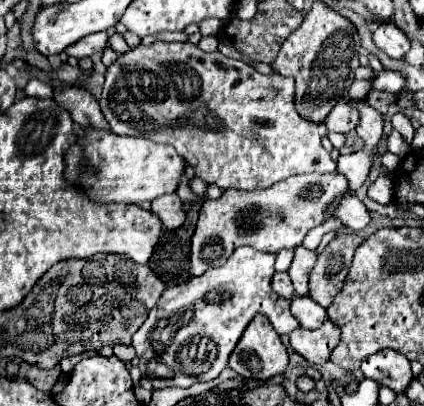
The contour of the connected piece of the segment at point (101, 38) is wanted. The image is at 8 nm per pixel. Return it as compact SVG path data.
M100 31L100 33L92 33L92 35L88 35L88 37L72 43L66 49L66 55L82 59L82 57L90 57L90 55L94 55L98 51L104 51L106 47L108 47L108 35Z

